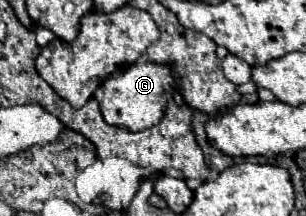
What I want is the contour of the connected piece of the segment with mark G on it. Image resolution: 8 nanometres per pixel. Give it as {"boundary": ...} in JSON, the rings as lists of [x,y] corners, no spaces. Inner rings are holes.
{"boundary":[[[137,62],[121,72],[115,72],[113,76],[107,76],[101,82],[101,90],[105,94],[103,100],[99,102],[103,120],[109,126],[119,126],[129,132],[139,132],[159,124],[167,98],[173,96],[175,92],[175,80],[169,66],[153,62]]]}

